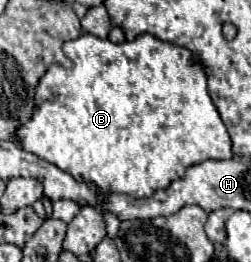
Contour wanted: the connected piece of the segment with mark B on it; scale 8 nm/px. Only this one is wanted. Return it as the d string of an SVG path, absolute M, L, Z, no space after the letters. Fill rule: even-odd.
M83 34L77 40L69 40L63 44L63 52L65 56L73 62L71 68L63 68L63 66L49 66L49 70L45 72L45 76L39 80L37 86L37 108L33 112L33 118L21 126L17 130L17 136L21 138L21 148L25 152L33 152L39 158L55 164L57 168L69 172L77 182L93 182L97 188L107 190L107 192L117 192L117 194L131 194L135 198L151 198L159 188L167 188L173 180L179 180L185 174L185 168L205 162L205 160L225 160L225 158L233 158L233 150L231 150L231 138L227 134L225 124L219 118L217 108L213 106L209 94L207 94L207 74L205 74L205 66L201 62L195 60L195 56L183 48L183 46L173 46L169 42L161 42L151 34L141 34L131 42L121 42L121 44L113 44L109 40L97 38L93 34Z

